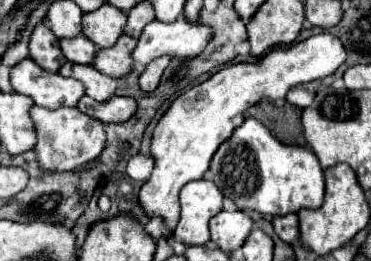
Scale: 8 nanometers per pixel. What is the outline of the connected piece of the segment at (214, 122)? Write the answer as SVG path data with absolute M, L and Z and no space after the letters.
M321 32L297 44L277 46L253 64L239 62L225 66L205 82L177 96L153 132L151 156L155 158L155 170L139 192L139 202L145 212L149 216L161 216L171 232L179 220L179 190L187 182L203 178L211 156L233 132L231 118L261 98L271 96L271 100L283 100L291 88L333 74L345 62L345 56L343 42L329 32Z

